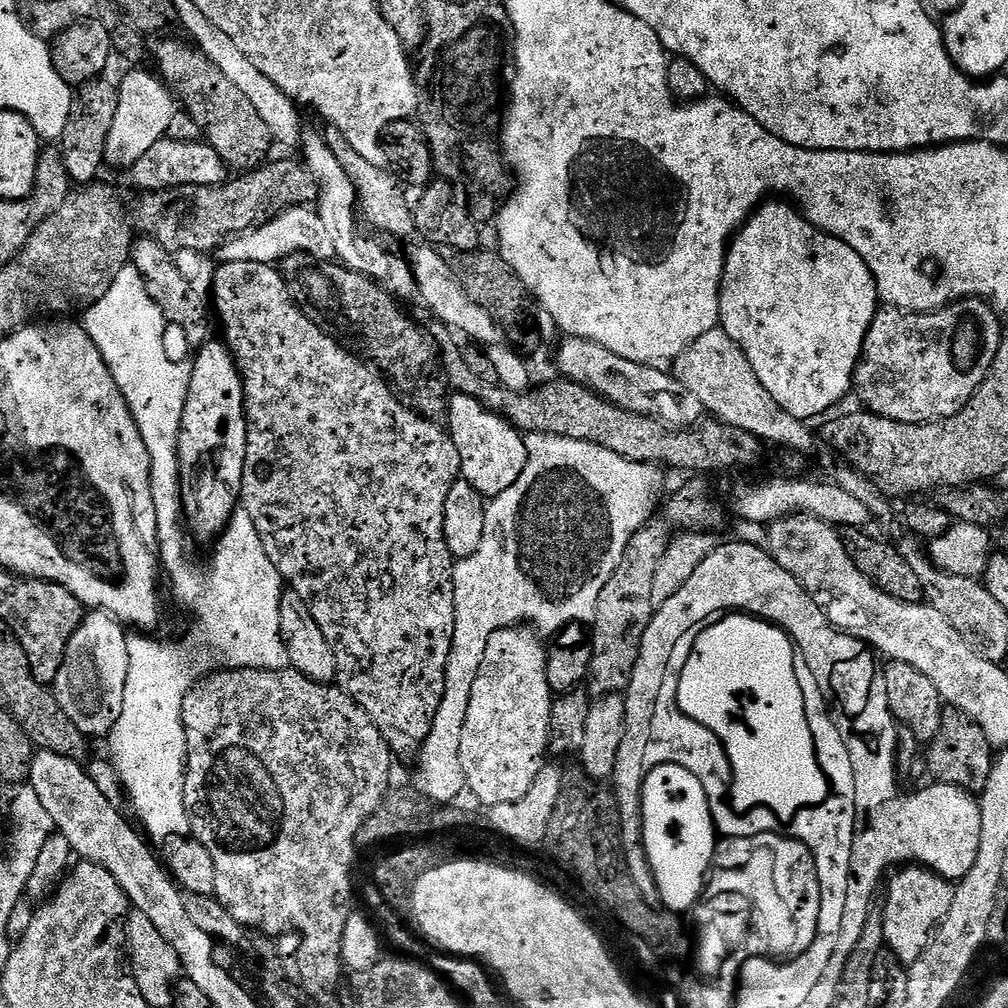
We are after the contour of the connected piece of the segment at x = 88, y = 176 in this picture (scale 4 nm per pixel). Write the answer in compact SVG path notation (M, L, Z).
M108 78L91 80L89 84L79 85L72 98L70 118L66 118L64 134L59 141L60 155L66 162L73 185L87 186L97 179L100 167L105 167L108 154L110 126L114 126L114 114L118 114L120 89Z

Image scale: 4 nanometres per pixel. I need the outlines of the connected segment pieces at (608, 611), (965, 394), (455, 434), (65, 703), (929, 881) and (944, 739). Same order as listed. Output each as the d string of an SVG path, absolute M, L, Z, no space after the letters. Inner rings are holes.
M692 478L689 484L684 484L668 500L668 505L664 509L659 509L658 514L653 515L648 523L641 526L636 531L634 538L626 546L626 554L622 554L622 562L618 562L618 570L602 586L602 594L598 594L598 610L596 619L591 621L592 637L592 657L590 658L590 670L586 681L586 691L589 697L597 698L606 695L623 693L631 681L631 674L634 673L635 663L638 662L639 648L642 646L642 638L652 621L653 606L651 604L651 594L654 591L654 574L658 571L658 564L668 549L668 543L673 536L681 532L706 532L711 533L712 528L716 528L724 520L724 512L720 509L720 504L708 493L707 479Z
M980 298L955 300L954 303L939 308L937 312L902 312L899 308L881 307L876 313L874 322L870 322L870 330L864 339L864 349L860 355L860 360L856 364L854 396L857 396L864 403L861 405L867 411L874 413L875 416L906 422L907 424L928 424L931 420L945 420L951 416L957 416L966 406L966 402L970 402L970 398L974 398L974 394L982 386L982 382L994 362L994 354L998 354L1002 325L1000 325L1000 320L995 315L999 316L992 305Z
M461 392L449 395L446 400L446 431L452 437L460 459L460 475L470 482L478 494L491 498L510 490L522 470L526 470L528 445L525 437L512 425L482 406L474 398Z
M92 610L85 615L84 623L78 626L74 638L70 638L70 646L66 646L62 670L58 670L54 685L54 695L66 718L70 718L70 722L74 722L74 726L78 726L84 736L106 738L114 730L118 718L122 718L122 698L126 698L126 674L130 674L128 638L125 625L115 620L110 613Z
M904 866L892 881L889 879L888 900L884 910L884 943L887 951L909 966L919 958L932 940L933 932L946 918L954 899L955 887L943 876L923 866Z
M945 707L942 726L938 726L938 734L934 734L932 743L926 748L926 768L932 771L931 779L980 794L990 779L993 761L994 749L986 734L982 734L982 726L957 708Z

